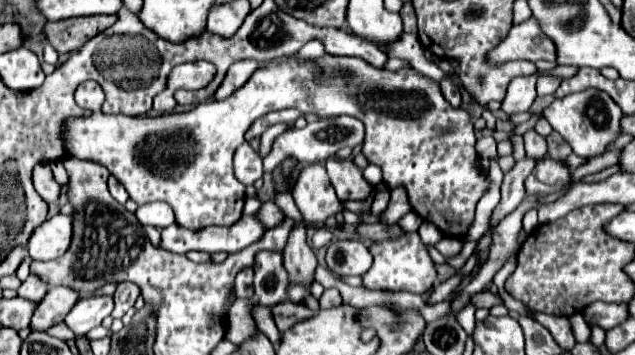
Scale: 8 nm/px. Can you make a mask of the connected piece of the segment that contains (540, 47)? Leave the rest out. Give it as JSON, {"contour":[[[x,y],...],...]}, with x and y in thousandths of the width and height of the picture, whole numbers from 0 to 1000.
{"contour":[[[841,51],[806,73],[800,101],[778,141],[772,141],[772,152],[765,152],[765,175],[772,175],[772,186],[787,186],[791,175],[809,169],[876,169],[872,124],[854,96]]]}

